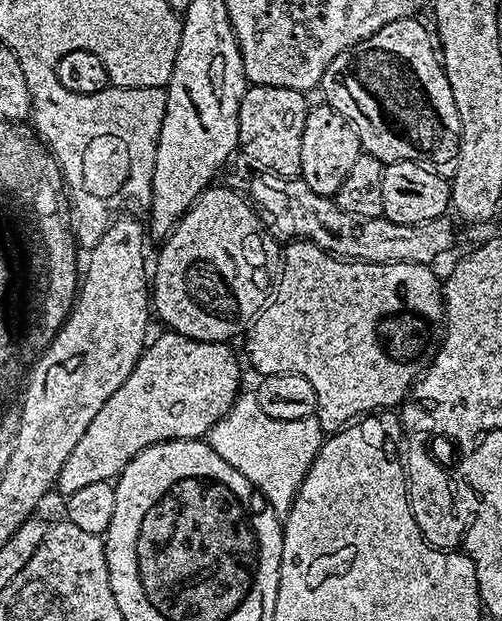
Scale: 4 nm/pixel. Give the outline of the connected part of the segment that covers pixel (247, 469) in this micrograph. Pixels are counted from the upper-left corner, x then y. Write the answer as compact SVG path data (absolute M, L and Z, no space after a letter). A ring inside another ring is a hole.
M243 393L235 400L229 413L213 425L209 442L217 454L225 457L241 477L249 480L267 498L275 515L286 517L324 438L323 426L314 415L297 421L274 419L262 411L261 405L257 405L254 394Z

